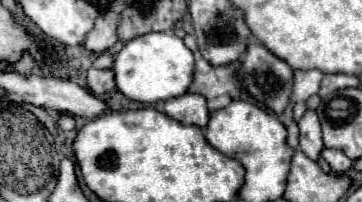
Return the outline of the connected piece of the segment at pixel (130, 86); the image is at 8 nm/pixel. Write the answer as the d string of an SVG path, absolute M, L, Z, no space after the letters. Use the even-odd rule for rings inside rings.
M146 33L128 41L114 59L116 85L118 89L134 101L156 103L180 97L188 91L194 75L194 55L174 33Z

